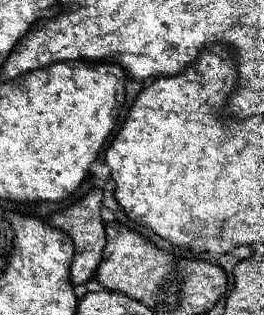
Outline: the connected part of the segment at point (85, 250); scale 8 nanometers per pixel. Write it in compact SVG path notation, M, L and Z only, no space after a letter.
M93 189L83 199L73 203L69 209L51 215L51 225L65 231L73 239L73 245L75 245L75 257L71 263L71 283L73 285L85 285L95 275L95 271L101 263L101 253L105 247L105 227L101 221L101 201L103 201L103 193L99 189Z

